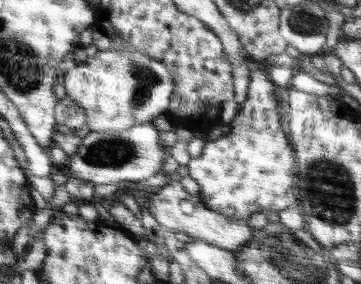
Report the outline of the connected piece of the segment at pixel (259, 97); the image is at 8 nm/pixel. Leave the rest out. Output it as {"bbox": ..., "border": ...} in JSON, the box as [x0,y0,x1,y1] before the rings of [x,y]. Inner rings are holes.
{"bbox":[188,61,298,220],"border":[[[258,61],[248,62],[248,92],[236,117],[229,124],[230,132],[216,140],[206,142],[199,157],[190,159],[188,176],[199,186],[202,203],[211,210],[228,216],[233,220],[248,220],[258,212],[272,211],[280,214],[284,208],[298,206],[296,192],[296,174],[294,152],[289,144],[289,138],[284,130],[283,112],[278,104],[278,86],[274,84],[269,71],[260,68]]]}

